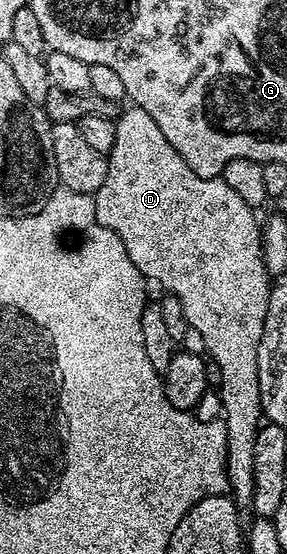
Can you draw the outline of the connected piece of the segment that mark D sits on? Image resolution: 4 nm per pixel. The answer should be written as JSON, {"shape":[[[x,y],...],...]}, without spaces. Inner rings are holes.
{"shape":[[[130,106],[128,109],[122,110],[120,117],[115,122],[117,124],[115,145],[107,156],[109,161],[107,177],[103,181],[103,185],[99,185],[96,195],[93,196],[95,217],[99,221],[99,225],[111,229],[111,233],[115,233],[119,237],[119,241],[123,241],[123,249],[127,249],[127,257],[131,257],[131,261],[135,261],[135,269],[139,269],[139,273],[145,276],[146,280],[153,282],[154,279],[163,290],[169,291],[165,293],[179,301],[181,312],[185,314],[185,320],[190,327],[194,327],[196,332],[200,332],[203,336],[208,358],[219,364],[219,369],[223,373],[219,394],[225,410],[223,422],[227,433],[227,457],[223,461],[223,466],[229,477],[229,491],[233,502],[241,509],[252,508],[253,486],[255,485],[255,437],[258,427],[262,426],[263,423],[261,398],[259,397],[259,341],[263,337],[263,325],[267,321],[267,305],[269,304],[271,286],[271,276],[263,261],[261,223],[253,216],[256,215],[254,208],[249,207],[247,201],[243,201],[237,196],[220,177],[204,179],[194,173],[187,165],[187,161],[183,161],[183,157],[179,157],[179,153],[175,153],[175,149],[167,141],[167,137],[163,137],[159,125],[155,125],[155,121],[151,121],[150,115],[144,109]]]}

